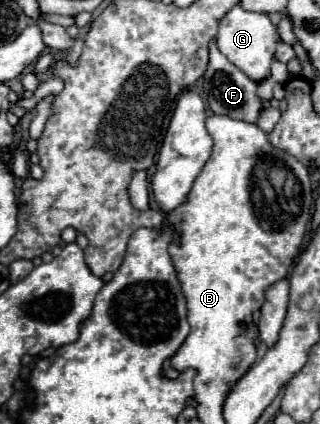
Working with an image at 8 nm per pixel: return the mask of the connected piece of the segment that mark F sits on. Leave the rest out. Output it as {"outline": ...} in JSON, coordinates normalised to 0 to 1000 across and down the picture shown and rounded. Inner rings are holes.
{"outline":[[[656,99],[656,151],[650,151],[650,165],[638,175],[638,217],[644,217],[644,231],[650,231],[656,259],[669,269],[688,269],[688,274],[713,274],[713,278],[731,278],[731,283],[800,292],[806,269],[819,259],[819,236],[813,236],[800,212],[806,212],[806,198],[794,189],[781,189],[731,151],[719,151],[688,127],[688,118],[675,113],[675,99]]]}

